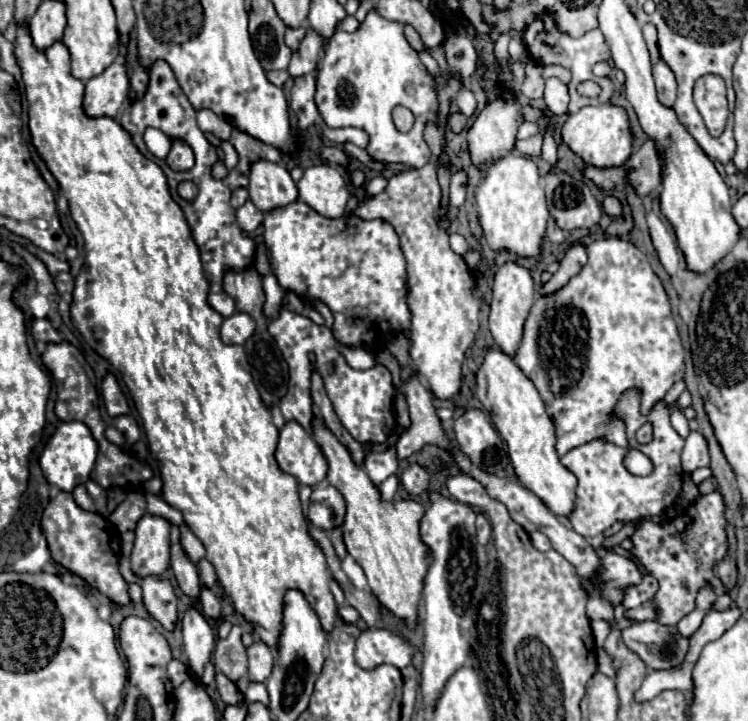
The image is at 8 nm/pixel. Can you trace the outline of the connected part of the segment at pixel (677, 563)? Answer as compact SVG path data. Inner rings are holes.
M714 491L710 495L699 496L693 504L685 513L662 524L644 521L632 535L634 546L630 553L660 583L654 603L660 609L658 621L662 625L676 625L696 607L694 599L700 585L708 585L714 563L726 555L725 505L720 493Z

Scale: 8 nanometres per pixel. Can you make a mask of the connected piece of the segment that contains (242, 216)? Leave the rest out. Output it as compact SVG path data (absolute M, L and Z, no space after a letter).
M248 199L248 201L236 211L236 219L238 219L238 225L240 225L244 231L254 233L254 231L260 227L260 223L262 223L264 213L260 213L260 211L254 207L254 203Z

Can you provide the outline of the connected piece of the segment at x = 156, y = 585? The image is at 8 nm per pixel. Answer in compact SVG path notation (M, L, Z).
M142 579L142 603L152 619L156 619L166 631L174 631L178 621L178 607L176 595L168 579Z

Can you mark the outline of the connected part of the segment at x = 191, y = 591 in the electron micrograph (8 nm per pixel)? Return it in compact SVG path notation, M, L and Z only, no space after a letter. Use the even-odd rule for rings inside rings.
M174 543L170 549L170 567L176 575L176 581L180 585L180 589L190 595L192 599L198 599L200 593L200 577L198 577L198 569L196 565L186 557L184 549L180 547L180 543Z

